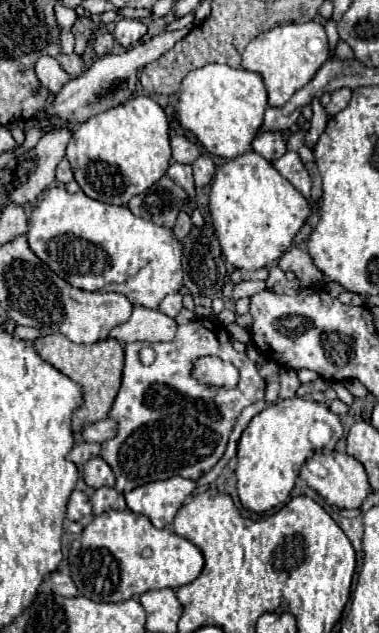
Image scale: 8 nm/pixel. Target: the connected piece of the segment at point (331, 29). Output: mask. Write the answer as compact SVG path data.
M329 18L326 20L324 28L327 34L327 38L329 38L329 46L331 46L331 56L329 56L329 58L335 58L335 46L337 46L337 42L339 42L337 23L333 22L333 20Z

